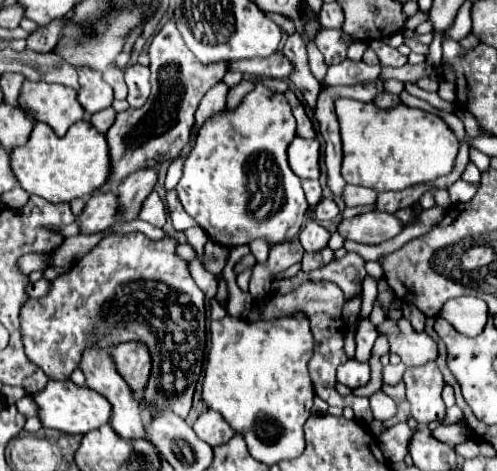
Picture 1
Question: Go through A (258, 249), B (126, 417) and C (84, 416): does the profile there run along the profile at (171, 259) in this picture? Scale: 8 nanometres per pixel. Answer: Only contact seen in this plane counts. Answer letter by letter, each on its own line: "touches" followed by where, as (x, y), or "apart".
A: apart
B: touches (91, 347)
C: touches (59, 380)

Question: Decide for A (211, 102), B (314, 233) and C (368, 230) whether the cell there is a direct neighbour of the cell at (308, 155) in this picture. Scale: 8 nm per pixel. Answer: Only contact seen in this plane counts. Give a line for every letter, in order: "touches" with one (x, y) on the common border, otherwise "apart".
A: apart
B: apart
C: apart

